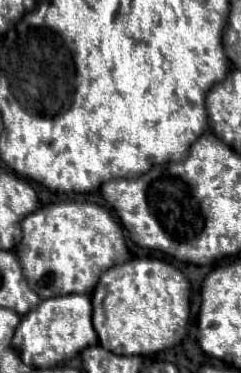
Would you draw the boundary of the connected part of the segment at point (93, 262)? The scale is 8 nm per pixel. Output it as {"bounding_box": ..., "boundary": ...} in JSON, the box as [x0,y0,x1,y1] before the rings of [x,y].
{"bounding_box":[16,201,130,299],"boundary":[[[88,201],[44,205],[22,219],[22,233],[24,237],[16,247],[16,255],[24,267],[28,285],[42,299],[70,293],[90,295],[106,269],[130,259],[122,225],[110,215],[106,207]]]}

